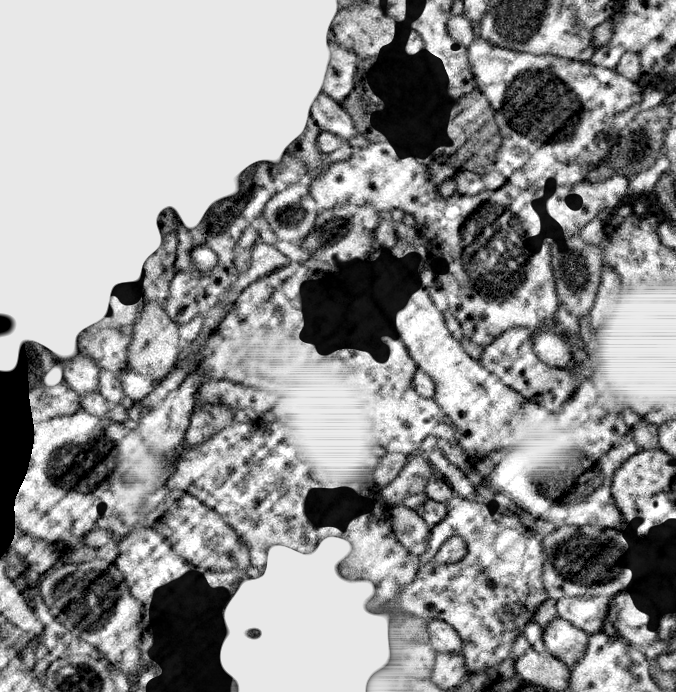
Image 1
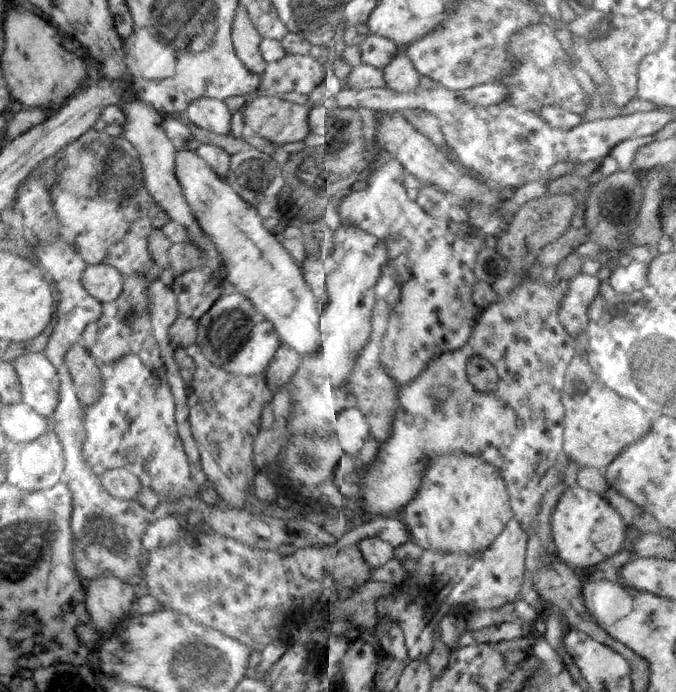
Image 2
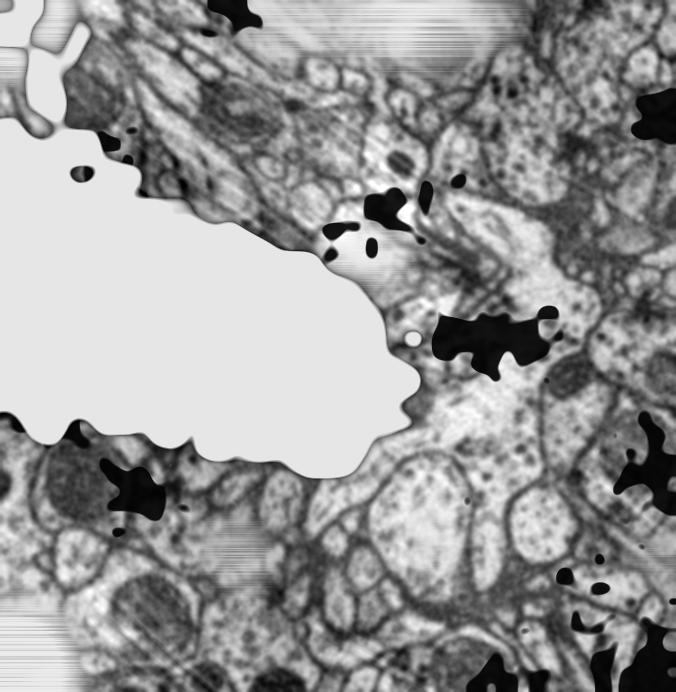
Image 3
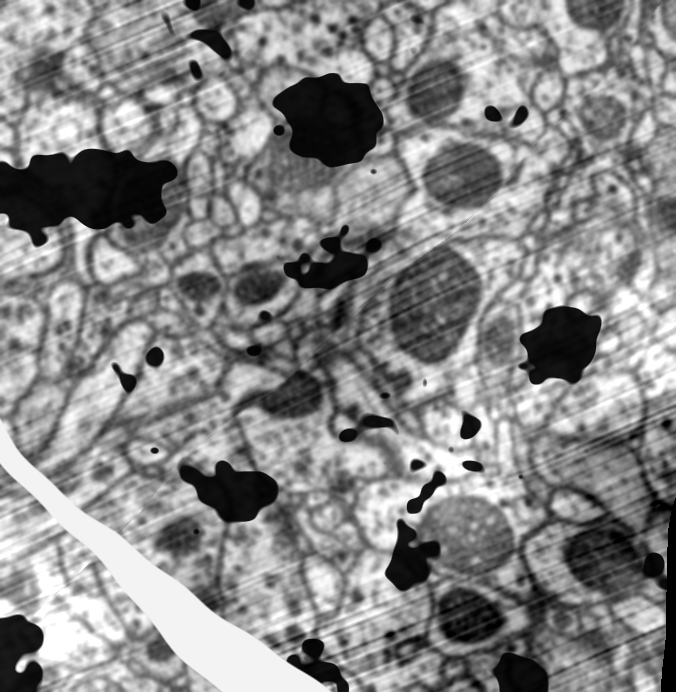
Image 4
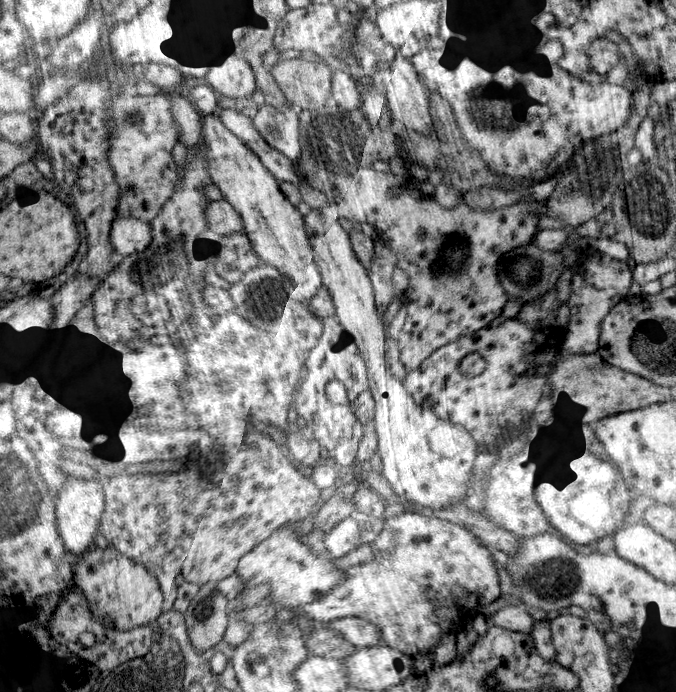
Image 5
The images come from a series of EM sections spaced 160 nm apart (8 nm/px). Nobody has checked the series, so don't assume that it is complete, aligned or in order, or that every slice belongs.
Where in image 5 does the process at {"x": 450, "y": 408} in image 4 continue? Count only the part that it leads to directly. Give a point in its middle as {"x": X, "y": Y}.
{"x": 499, "y": 399}

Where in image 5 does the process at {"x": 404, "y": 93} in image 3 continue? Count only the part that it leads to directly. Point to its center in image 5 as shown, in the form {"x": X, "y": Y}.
{"x": 425, "y": 22}

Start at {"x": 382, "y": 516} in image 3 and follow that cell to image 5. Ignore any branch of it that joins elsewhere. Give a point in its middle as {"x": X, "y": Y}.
{"x": 423, "y": 462}

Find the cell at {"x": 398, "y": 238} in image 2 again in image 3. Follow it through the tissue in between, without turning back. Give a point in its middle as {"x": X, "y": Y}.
{"x": 396, "y": 157}

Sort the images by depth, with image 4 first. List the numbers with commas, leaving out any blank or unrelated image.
4, 1, 5, 2, 3

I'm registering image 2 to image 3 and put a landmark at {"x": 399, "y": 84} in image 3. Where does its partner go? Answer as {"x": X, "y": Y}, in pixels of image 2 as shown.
{"x": 394, "y": 71}

